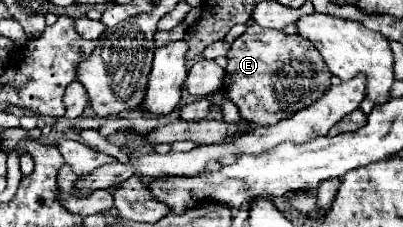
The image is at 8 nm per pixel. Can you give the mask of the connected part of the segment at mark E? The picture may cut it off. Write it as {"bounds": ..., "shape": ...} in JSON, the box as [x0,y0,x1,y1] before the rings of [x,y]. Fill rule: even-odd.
{"bounds":[222,23,332,127],"shape":[[[254,23],[232,43],[228,51],[222,91],[238,107],[244,121],[254,127],[268,127],[322,97],[330,87],[330,79],[332,73],[308,39],[302,39],[300,35],[284,35],[282,31],[264,29]]]}

